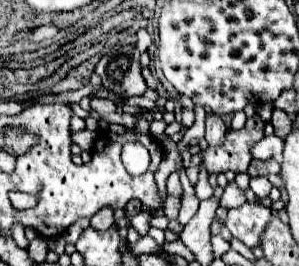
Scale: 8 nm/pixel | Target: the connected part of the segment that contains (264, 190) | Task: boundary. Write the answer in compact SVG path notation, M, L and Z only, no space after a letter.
M265 176L253 177L250 179L249 187L258 198L264 199L269 197L271 183Z

